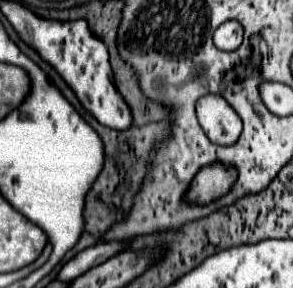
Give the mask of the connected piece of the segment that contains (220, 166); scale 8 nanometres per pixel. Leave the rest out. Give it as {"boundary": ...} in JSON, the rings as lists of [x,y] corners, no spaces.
{"boundary":[[[219,161],[211,163],[195,173],[193,181],[189,183],[189,189],[183,195],[183,201],[195,205],[209,205],[219,197],[227,195],[235,181],[237,169],[233,165],[225,165]]]}

